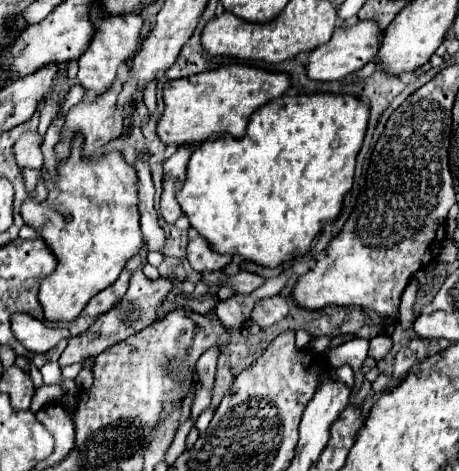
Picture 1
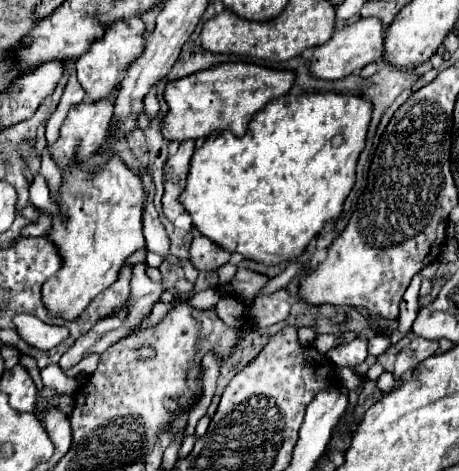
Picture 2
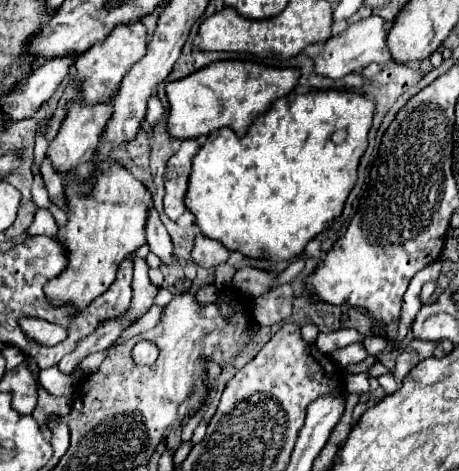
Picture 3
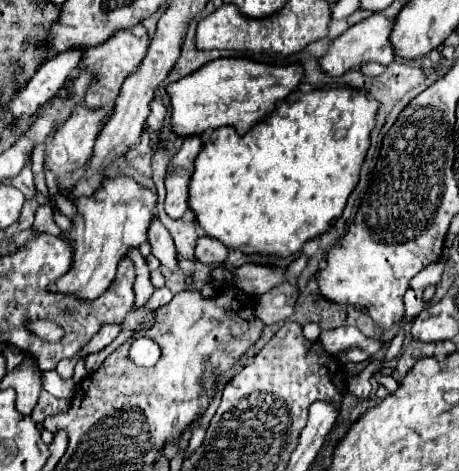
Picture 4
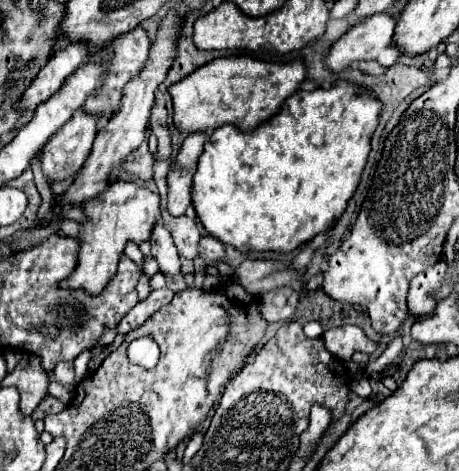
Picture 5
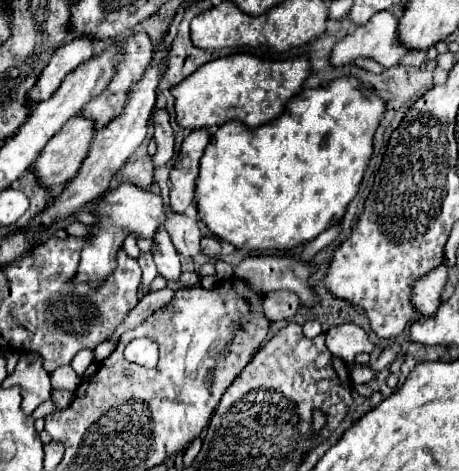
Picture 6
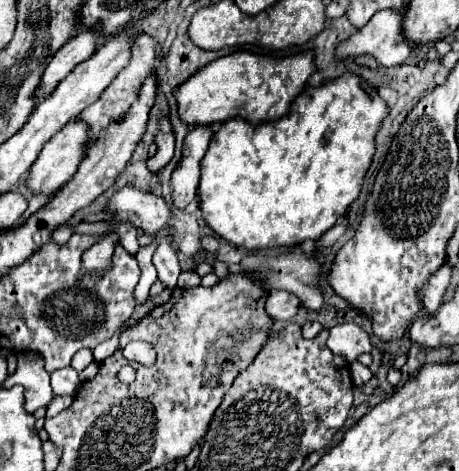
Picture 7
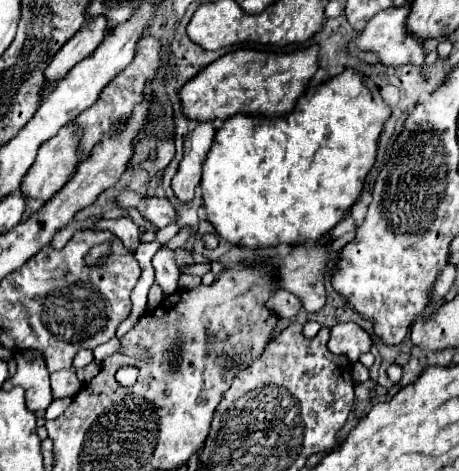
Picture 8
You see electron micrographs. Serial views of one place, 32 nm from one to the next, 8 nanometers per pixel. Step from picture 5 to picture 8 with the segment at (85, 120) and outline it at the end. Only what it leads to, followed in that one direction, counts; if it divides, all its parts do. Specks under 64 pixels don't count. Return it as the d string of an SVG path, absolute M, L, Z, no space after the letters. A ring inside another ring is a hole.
M68 124L64 126L56 136L52 136L48 142L42 144L42 148L38 150L36 162L32 164L32 168L28 170L26 178L22 180L22 196L24 198L42 198L42 200L50 200L76 172L76 166L80 162L78 158L78 144L82 140L82 128L78 124ZM66 166L68 166L68 174L66 174Z

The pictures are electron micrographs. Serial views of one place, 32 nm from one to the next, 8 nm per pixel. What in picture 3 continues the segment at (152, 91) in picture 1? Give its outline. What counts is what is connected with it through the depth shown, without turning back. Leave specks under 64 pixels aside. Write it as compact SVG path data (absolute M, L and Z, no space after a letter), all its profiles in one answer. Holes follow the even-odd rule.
M156 92L148 98L148 110L146 110L146 120L150 122L150 124L154 124L154 122L158 122L160 118L162 118L162 114L164 114L164 108L162 108L162 104L160 104L160 100L156 98Z

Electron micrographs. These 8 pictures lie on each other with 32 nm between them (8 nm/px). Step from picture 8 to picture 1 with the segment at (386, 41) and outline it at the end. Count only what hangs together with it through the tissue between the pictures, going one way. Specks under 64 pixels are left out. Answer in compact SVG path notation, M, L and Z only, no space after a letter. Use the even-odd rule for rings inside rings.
M372 20L360 22L356 26L348 26L348 28L336 28L334 36L326 44L310 52L306 60L306 76L310 80L342 80L344 76L358 72L366 62L372 62L376 58L380 40L382 36L378 32L376 22Z

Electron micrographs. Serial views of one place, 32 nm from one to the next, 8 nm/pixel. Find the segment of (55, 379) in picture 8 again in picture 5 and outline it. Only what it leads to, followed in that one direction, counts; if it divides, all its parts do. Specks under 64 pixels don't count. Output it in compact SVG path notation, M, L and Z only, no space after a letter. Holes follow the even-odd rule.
M60 362L54 372L60 384L74 384L74 362Z

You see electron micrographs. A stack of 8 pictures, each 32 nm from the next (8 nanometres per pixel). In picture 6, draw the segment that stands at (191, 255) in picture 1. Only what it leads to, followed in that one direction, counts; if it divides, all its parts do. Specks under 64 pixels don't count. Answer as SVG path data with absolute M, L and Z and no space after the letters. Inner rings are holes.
M206 236L206 238L202 238L200 248L202 248L202 254L206 254L208 258L212 258L212 260L218 260L220 258L220 250L222 250L220 240L216 240L212 236Z

